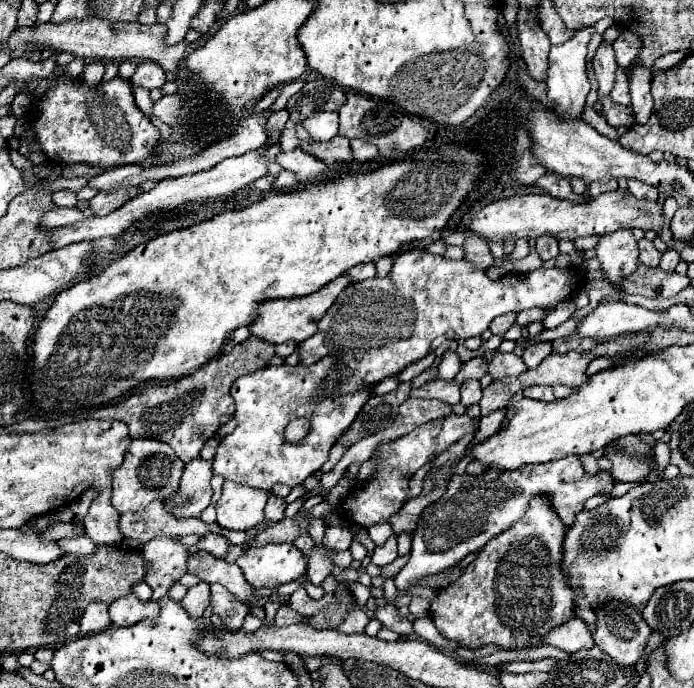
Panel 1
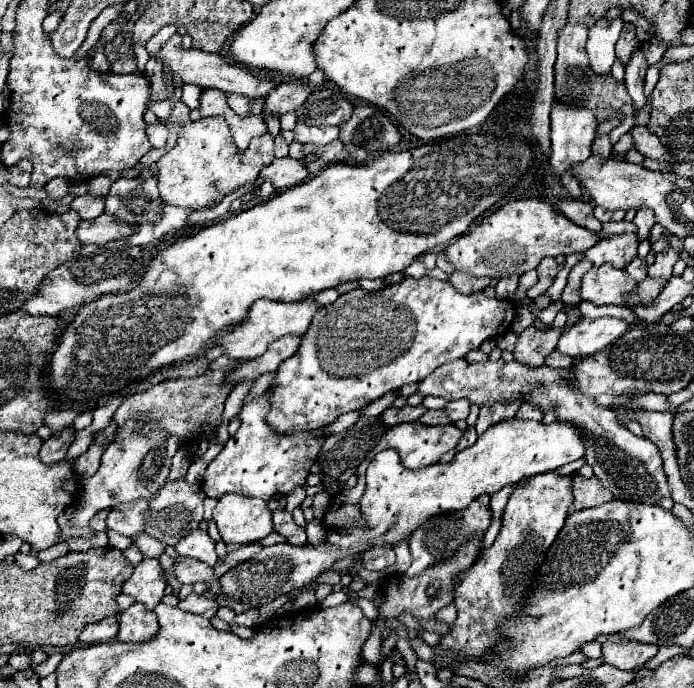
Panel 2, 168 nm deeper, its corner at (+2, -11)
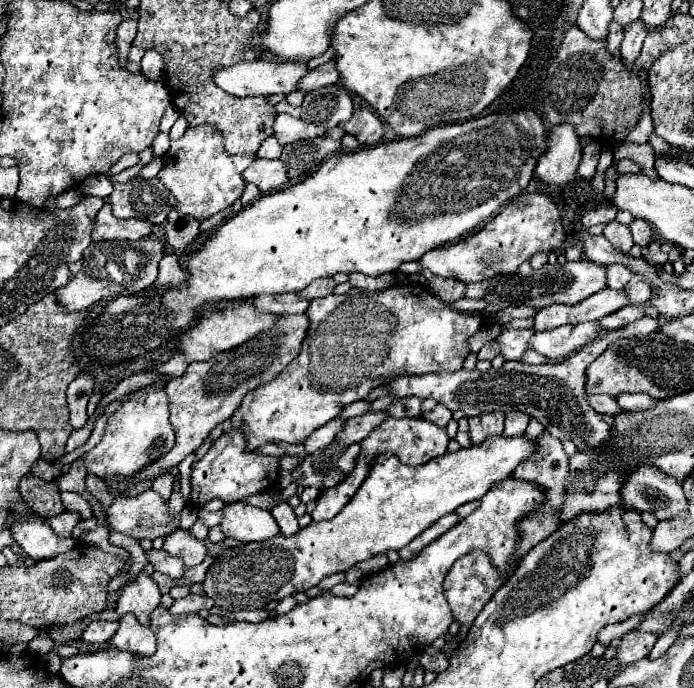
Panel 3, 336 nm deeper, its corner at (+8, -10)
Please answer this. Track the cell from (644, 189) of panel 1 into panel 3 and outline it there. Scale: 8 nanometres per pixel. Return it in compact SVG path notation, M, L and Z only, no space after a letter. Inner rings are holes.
M634 218L634 222L630 224L630 230L634 236L634 244L646 248L652 242L652 228L642 218Z

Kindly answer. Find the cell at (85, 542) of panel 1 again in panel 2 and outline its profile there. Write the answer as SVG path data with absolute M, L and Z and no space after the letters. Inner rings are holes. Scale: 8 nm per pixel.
M16 553L14 557L16 557L16 563L18 563L22 569L34 569L34 567L38 567L38 563L40 563L40 559L38 559L36 555L24 555L24 553Z

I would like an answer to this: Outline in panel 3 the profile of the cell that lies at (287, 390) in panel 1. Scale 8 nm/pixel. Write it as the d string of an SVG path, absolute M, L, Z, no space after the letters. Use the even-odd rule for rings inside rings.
M236 430L234 434L224 434L212 444L206 456L194 464L192 478L190 478L190 484L192 484L190 500L192 504L202 506L212 498L220 498L222 502L228 504L248 496L256 496L262 490L268 490L274 486L278 470L280 470L280 458L246 450L246 438L242 430Z

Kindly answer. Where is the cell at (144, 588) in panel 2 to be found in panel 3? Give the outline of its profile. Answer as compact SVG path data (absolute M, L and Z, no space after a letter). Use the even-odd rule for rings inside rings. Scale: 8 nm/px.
M144 570L128 582L118 596L118 606L116 612L120 616L132 612L140 624L150 622L150 612L160 604L160 590L158 584L148 576Z

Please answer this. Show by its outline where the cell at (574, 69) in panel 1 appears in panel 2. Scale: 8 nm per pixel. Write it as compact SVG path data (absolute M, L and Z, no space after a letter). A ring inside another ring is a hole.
M554 103L550 167L556 177L562 177L574 163L582 163L590 157L596 125L592 111Z

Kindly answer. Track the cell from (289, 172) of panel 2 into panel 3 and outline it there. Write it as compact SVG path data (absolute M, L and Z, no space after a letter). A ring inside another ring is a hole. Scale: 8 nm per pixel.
M258 158L252 166L248 166L244 170L242 176L244 176L246 182L254 182L264 194L280 190L288 182L286 168L284 168L282 160L262 160L262 158Z

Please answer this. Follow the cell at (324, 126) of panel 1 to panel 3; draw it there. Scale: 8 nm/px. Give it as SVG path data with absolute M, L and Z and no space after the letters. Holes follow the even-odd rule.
M278 114L276 122L274 122L274 136L276 140L284 146L284 144L292 144L296 140L306 140L306 138L314 138L314 136L322 136L326 132L324 126L316 126L316 124L308 124L300 118L294 118L290 114Z

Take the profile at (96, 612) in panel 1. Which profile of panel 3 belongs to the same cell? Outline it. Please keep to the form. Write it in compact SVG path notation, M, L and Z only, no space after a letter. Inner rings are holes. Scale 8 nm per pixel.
M108 620L90 622L82 634L82 640L90 644L104 644L114 636L116 628L118 628L118 622L108 622Z

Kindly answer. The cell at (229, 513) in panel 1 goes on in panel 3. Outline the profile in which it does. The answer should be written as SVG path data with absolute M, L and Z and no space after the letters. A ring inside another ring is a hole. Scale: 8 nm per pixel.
M232 502L222 508L220 530L224 532L224 536L242 542L260 542L280 532L276 520L268 510L244 502Z

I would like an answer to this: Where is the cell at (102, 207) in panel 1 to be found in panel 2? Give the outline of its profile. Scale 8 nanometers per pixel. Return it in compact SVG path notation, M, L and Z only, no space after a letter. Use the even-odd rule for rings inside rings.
M118 179L112 183L106 195L106 213L130 221L150 223L162 219L162 199L156 187L156 179Z

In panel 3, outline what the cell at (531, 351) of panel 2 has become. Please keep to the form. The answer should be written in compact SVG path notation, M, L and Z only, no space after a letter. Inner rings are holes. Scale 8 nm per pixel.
M534 328L528 330L504 330L496 340L500 344L500 354L506 360L520 360L530 348L530 338L536 334Z

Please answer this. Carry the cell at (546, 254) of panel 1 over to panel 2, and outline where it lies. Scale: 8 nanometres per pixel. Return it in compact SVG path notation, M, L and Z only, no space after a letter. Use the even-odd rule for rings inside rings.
M546 257L546 259L542 259L540 261L540 265L536 267L536 271L538 271L538 283L528 291L528 297L534 301L536 299L536 295L542 295L550 285L552 285L552 281L554 281L554 277L558 275L558 263L556 263L556 259L554 257Z

